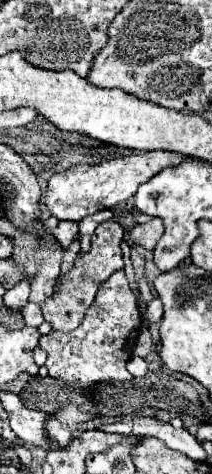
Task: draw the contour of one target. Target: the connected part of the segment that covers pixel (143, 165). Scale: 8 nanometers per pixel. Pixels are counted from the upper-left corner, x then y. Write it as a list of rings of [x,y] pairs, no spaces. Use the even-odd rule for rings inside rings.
[[[148,151],[138,155],[128,155],[120,159],[110,159],[100,165],[72,165],[70,169],[56,173],[48,181],[44,205],[50,209],[50,213],[56,219],[68,219],[68,221],[80,221],[86,215],[94,215],[102,209],[112,209],[122,201],[128,201],[134,197],[136,189],[150,181],[156,173],[160,173],[166,167],[176,167],[184,163],[184,155],[172,153],[172,151]]]

